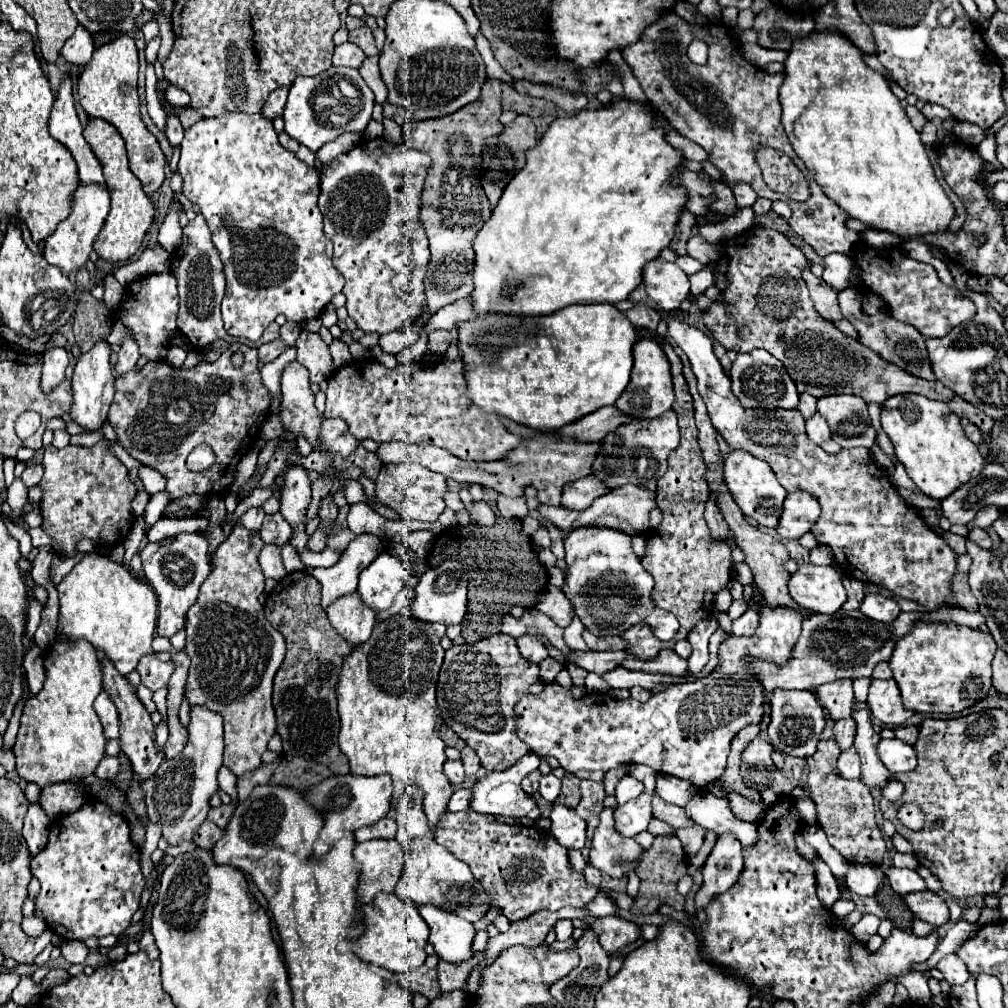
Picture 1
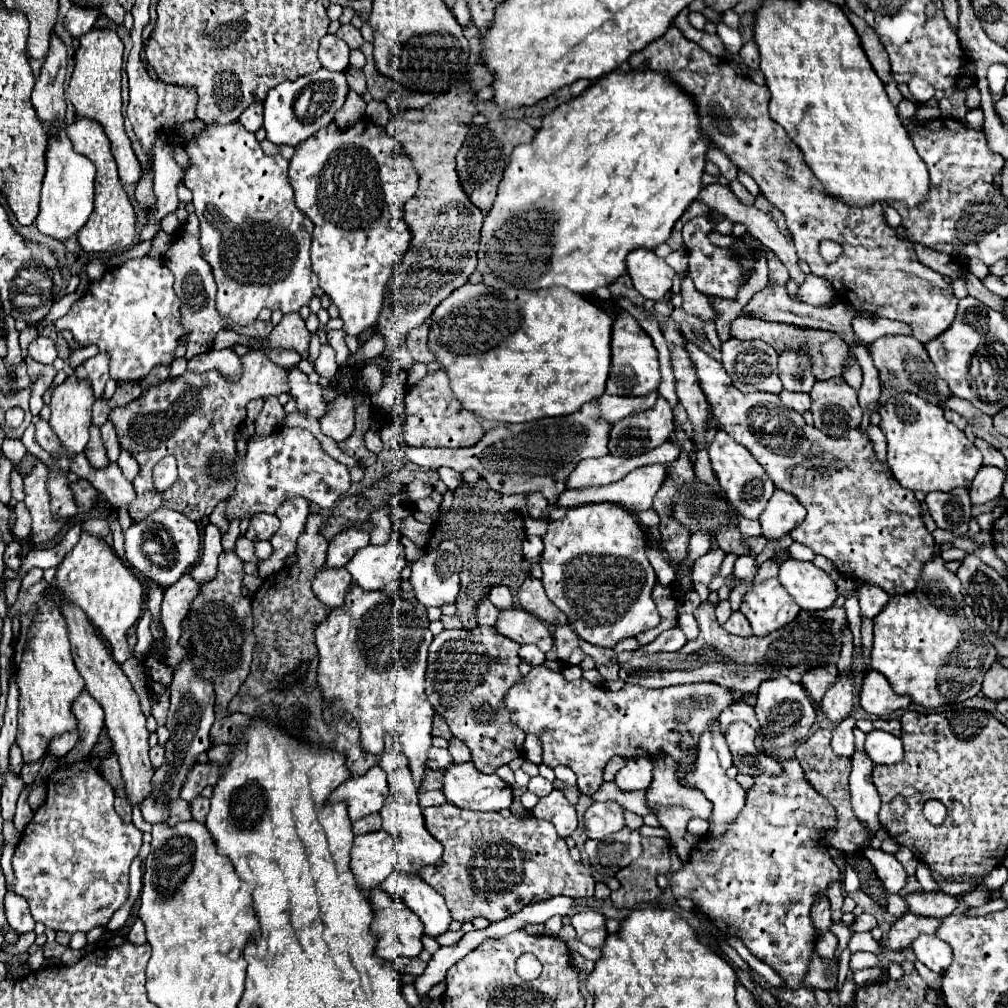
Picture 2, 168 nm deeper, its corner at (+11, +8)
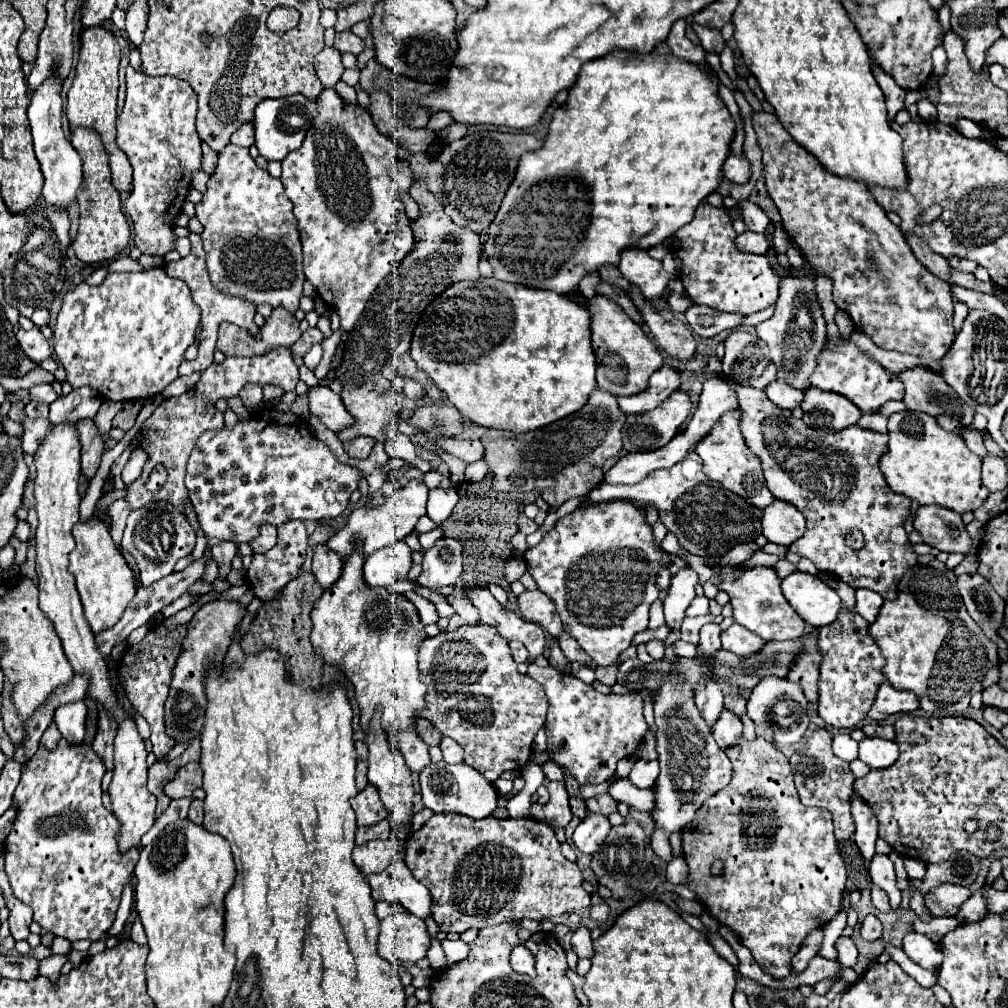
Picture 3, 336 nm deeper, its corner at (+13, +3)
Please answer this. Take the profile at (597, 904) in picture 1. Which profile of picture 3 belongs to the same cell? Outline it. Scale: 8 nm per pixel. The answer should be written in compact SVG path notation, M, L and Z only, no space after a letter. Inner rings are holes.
M443 939L441 945L443 945L443 951L447 955L447 965L453 965L453 963L465 959L469 953L469 945L463 943L461 939Z

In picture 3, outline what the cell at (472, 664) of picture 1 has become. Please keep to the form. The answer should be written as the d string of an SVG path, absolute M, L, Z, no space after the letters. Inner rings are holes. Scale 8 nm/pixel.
M483 623L461 625L453 631L439 633L437 637L427 637L419 649L419 671L427 685L427 695L425 709L417 715L431 721L441 735L455 739L465 751L467 765L477 769L489 783L499 779L499 775L505 771L519 771L527 765L533 755L535 733L545 725L547 695L545 689L529 675L521 675L517 671L517 663L511 659L509 645L495 631L495 627L487 627ZM449 671L455 671L457 679L449 681Z

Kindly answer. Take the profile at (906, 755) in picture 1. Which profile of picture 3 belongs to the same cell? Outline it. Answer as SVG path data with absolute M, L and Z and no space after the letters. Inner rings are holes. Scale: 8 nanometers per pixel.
M865 737L859 743L859 759L867 763L871 769L885 769L891 767L899 757L899 747L895 741L879 739L879 737Z

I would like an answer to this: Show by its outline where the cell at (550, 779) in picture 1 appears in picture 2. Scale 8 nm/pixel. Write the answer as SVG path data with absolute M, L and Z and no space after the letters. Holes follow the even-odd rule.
M535 776L535 778L529 780L527 790L533 792L533 794L537 794L541 798L541 796L545 796L545 794L549 794L553 790L553 784L549 780L545 780L543 776Z

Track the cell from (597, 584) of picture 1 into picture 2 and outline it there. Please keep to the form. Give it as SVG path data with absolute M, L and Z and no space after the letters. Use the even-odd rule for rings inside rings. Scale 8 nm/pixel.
M585 504L573 508L561 520L549 520L543 536L545 550L541 554L543 586L551 602L557 604L569 618L573 630L595 646L615 646L621 638L637 636L639 632L659 626L659 612L651 598L655 586L655 572L643 552L643 530L635 516L621 506Z

